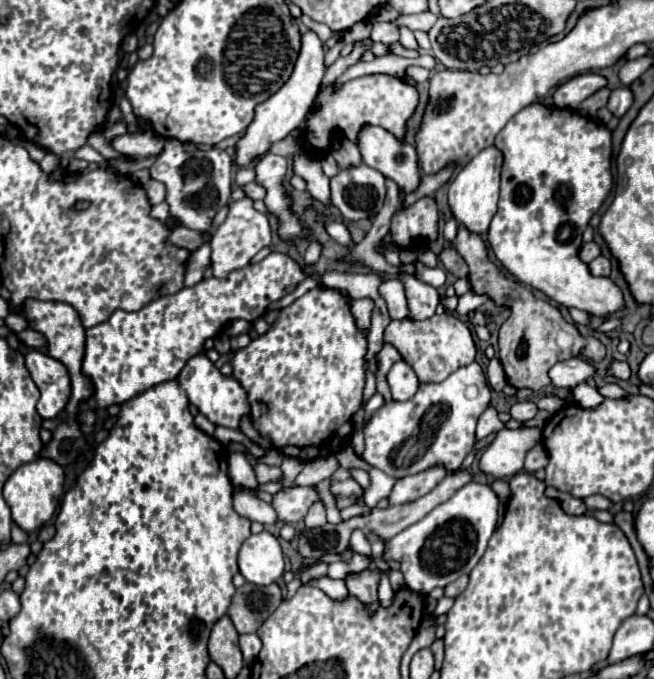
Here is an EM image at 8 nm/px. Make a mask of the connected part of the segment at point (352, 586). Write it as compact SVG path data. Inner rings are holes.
M365 570L357 576L349 576L347 578L347 588L349 588L349 594L355 596L357 600L361 600L361 604L365 606L365 610L369 614L377 612L377 606L379 606L379 598L377 598L377 584L379 584L379 578L381 578L381 572L371 572L371 570Z

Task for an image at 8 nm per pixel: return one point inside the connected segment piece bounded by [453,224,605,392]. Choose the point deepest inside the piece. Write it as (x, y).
(549, 339)

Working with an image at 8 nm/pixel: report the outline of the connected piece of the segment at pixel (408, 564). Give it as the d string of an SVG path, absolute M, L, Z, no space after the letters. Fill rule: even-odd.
M469 482L445 504L433 508L433 512L429 512L423 520L387 540L381 558L385 562L399 562L409 590L425 598L433 588L445 588L477 566L497 526L497 518L499 502L495 492L487 484Z

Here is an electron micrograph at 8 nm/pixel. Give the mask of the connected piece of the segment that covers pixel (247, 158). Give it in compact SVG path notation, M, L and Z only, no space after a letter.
M305 32L301 34L301 50L299 50L299 58L295 62L295 68L289 76L289 80L271 96L267 98L263 104L259 104L255 108L255 120L249 124L247 128L247 134L237 142L237 152L235 152L235 162L239 166L247 166L251 164L253 160L261 158L263 154L267 154L269 146L273 142L279 142L283 140L289 132L297 130L303 122L303 118L307 116L315 96L317 96L317 90L319 90L319 84L325 76L325 50L323 50L323 42L319 40L319 36L315 32Z

